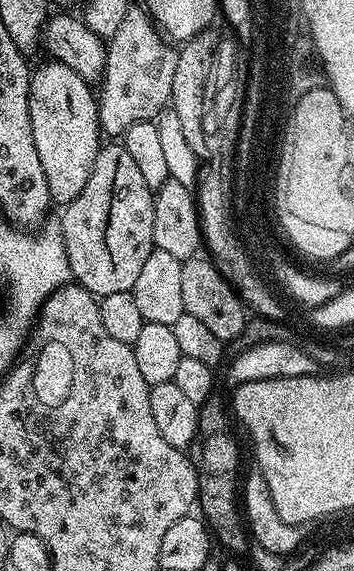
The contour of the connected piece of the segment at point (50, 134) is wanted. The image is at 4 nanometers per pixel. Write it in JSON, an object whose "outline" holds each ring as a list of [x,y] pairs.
{"outline":[[[57,62],[49,63],[35,67],[30,77],[30,121],[36,154],[40,154],[40,166],[44,166],[48,178],[50,199],[55,205],[65,206],[84,190],[100,147],[98,101],[79,72]]]}

